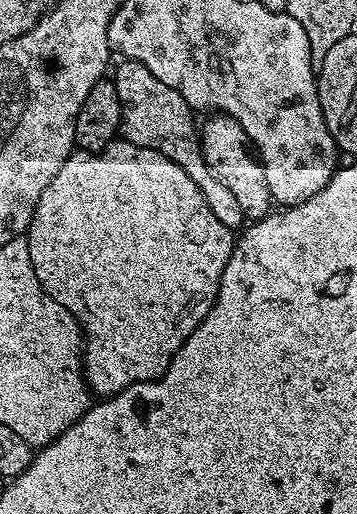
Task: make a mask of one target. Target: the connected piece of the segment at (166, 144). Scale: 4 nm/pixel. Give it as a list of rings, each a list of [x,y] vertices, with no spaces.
[[[123,60],[120,63],[115,74],[113,70],[113,81],[117,88],[117,100],[121,100],[122,137],[141,148],[161,152],[161,156],[185,168],[185,176],[189,176],[189,180],[193,180],[193,184],[201,188],[213,216],[217,216],[217,220],[221,220],[225,228],[233,232],[238,231],[245,222],[241,203],[233,197],[232,190],[225,188],[225,184],[217,180],[213,168],[209,168],[209,164],[205,162],[203,149],[199,143],[201,130],[197,122],[195,126],[196,115],[191,105],[183,99],[181,92],[169,88],[169,84],[161,84],[161,80],[157,80],[157,76],[153,76],[153,72],[145,68],[145,64],[130,60]]]

